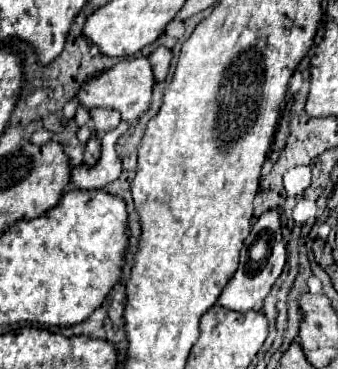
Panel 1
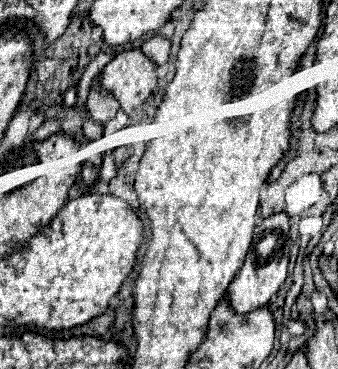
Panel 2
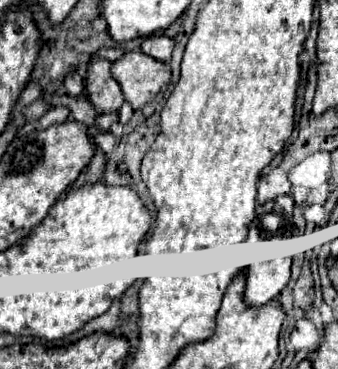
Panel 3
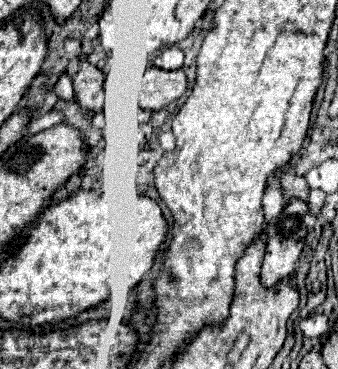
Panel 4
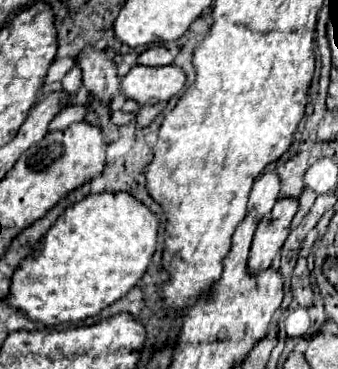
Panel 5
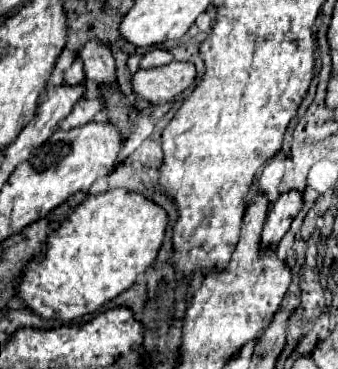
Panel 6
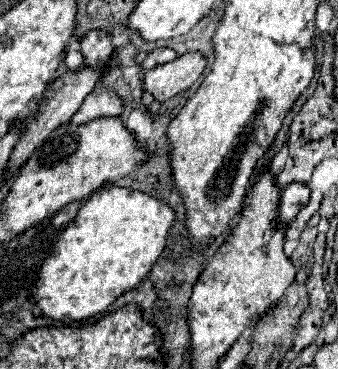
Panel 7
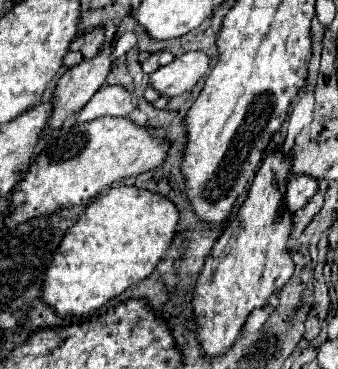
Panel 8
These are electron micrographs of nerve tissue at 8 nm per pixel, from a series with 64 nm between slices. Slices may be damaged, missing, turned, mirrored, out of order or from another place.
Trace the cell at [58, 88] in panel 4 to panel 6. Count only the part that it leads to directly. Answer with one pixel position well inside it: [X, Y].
[75, 75]

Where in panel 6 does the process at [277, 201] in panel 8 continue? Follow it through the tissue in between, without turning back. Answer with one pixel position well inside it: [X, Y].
[229, 308]

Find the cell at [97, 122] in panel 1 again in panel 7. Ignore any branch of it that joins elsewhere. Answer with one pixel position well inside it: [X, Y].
[98, 47]

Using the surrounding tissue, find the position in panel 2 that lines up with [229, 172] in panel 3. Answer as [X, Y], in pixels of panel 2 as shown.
[234, 183]

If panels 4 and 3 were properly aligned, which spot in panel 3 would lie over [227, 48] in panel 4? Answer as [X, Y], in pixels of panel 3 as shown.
[218, 39]

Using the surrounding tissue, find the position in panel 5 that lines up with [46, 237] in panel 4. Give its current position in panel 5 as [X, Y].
[57, 237]

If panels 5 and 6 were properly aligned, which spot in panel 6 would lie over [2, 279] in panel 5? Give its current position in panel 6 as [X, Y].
[0, 279]

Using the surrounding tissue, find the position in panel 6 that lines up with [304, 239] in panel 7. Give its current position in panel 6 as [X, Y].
[303, 238]

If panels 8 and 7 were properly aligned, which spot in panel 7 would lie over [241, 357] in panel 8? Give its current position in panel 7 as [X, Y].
[239, 354]

